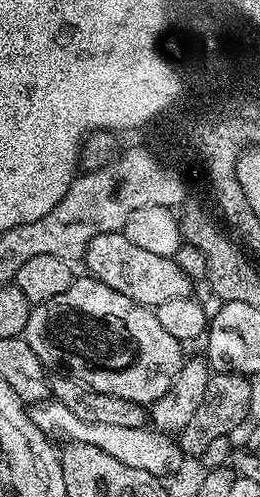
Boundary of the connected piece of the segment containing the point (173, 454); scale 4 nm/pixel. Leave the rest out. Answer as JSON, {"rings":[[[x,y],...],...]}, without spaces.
{"rings":[[[50,399],[48,402],[42,402],[32,405],[29,408],[29,417],[39,426],[39,430],[45,432],[50,438],[57,438],[62,432],[69,436],[70,441],[79,444],[90,444],[99,446],[111,454],[111,458],[119,458],[127,466],[135,470],[147,470],[147,474],[164,478],[179,470],[183,463],[183,453],[180,443],[172,435],[161,433],[152,427],[144,426],[142,428],[132,428],[131,426],[111,426],[102,423],[83,422],[80,418],[75,418],[71,411],[60,404],[59,401]]]}

